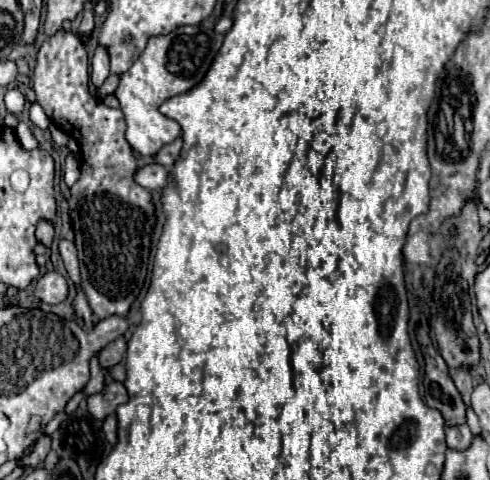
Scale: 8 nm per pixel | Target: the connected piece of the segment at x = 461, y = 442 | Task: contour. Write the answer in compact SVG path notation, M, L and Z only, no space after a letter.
M467 424L455 426L455 428L445 428L445 434L447 434L447 446L453 450L467 450L473 440L473 434Z

